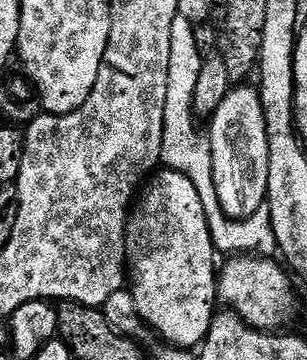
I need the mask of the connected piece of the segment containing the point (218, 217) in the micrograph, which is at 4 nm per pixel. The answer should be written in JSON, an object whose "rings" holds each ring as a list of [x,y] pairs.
{"rings":[[[176,38],[172,42],[172,58],[170,59],[170,103],[164,106],[164,142],[162,143],[161,163],[171,172],[184,174],[196,186],[196,194],[200,194],[200,202],[204,202],[204,214],[208,218],[208,230],[212,234],[215,253],[253,254],[274,258],[279,255],[278,239],[272,226],[269,207],[263,206],[243,220],[234,220],[220,206],[220,198],[216,198],[216,182],[212,174],[212,146],[209,135],[200,125],[199,117],[194,114],[194,95],[196,82],[200,78],[202,65],[196,42],[193,38]]]}

